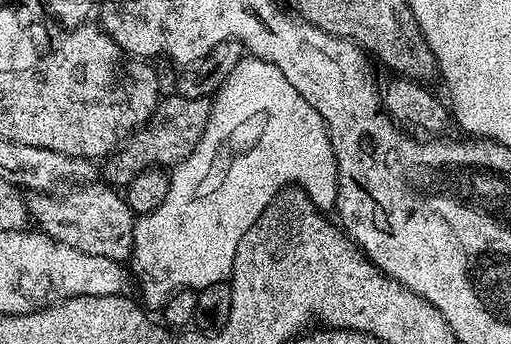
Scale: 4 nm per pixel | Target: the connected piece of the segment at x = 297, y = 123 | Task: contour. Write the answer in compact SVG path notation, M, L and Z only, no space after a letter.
M246 55L238 63L238 67L234 67L234 71L230 71L230 79L226 79L226 83L222 83L222 87L211 98L211 103L212 111L210 119L206 123L206 131L202 131L202 139L198 139L198 147L194 147L194 151L190 151L187 159L171 170L171 181L165 199L152 213L145 213L136 217L130 269L135 280L136 277L140 280L140 289L144 292L142 301L149 310L163 310L168 298L176 290L192 289L199 291L219 281L228 281L232 276L234 255L238 251L238 243L242 239L242 235L246 235L246 231L250 231L250 227L254 227L254 223L263 215L266 207L289 187L296 186L303 189L307 200L317 210L328 211L336 204L336 160L322 115L318 115L318 111L314 107L310 107L310 103L306 103L306 99L302 99L302 95L298 95L298 91L294 91L294 87L290 87L286 75L282 75L282 71L278 71L278 67L274 67L274 63Z

